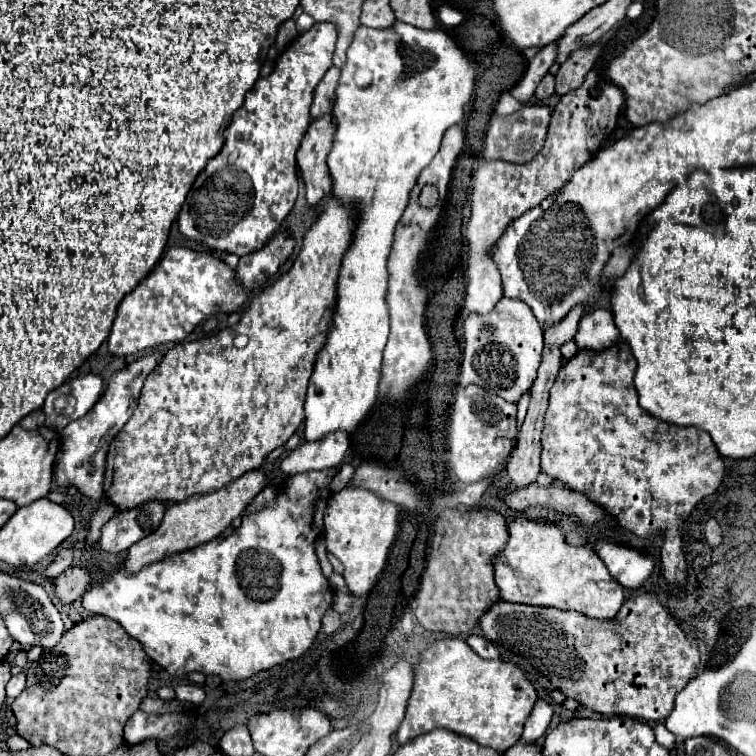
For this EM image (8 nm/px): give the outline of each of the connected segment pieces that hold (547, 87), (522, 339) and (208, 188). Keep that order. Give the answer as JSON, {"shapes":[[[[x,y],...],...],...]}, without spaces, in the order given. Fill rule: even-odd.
{"shapes":[[[[546,74],[542,78],[542,82],[538,84],[538,88],[536,88],[536,98],[548,100],[552,94],[554,94],[554,76],[552,74]]],[[[502,298],[490,314],[470,314],[464,320],[462,330],[464,350],[460,358],[458,386],[478,384],[506,402],[518,404],[518,400],[532,388],[544,348],[544,332],[532,310],[520,300]]],[[[316,22],[308,32],[298,36],[278,58],[270,76],[256,80],[252,90],[246,92],[244,104],[234,112],[226,132],[222,150],[206,164],[198,174],[180,214],[178,228],[186,240],[200,242],[210,250],[224,250],[238,256],[250,254],[262,248],[272,234],[280,228],[282,220],[296,200],[296,150],[310,122],[310,102],[314,86],[322,80],[322,74],[332,66],[332,54],[336,46],[338,30],[332,22]]]]}

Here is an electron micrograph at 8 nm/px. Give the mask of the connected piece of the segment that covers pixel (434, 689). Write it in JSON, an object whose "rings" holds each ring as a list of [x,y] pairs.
{"rings":[[[444,638],[428,646],[420,654],[420,662],[414,664],[414,686],[396,740],[406,744],[424,732],[446,728],[504,752],[520,740],[536,698],[534,684],[514,664],[478,658],[464,640]]]}

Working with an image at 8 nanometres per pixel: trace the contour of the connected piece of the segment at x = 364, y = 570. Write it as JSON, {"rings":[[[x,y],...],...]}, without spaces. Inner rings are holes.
{"rings":[[[346,486],[334,492],[328,502],[324,524],[326,524],[326,550],[334,554],[344,566],[344,580],[354,595],[370,592],[378,575],[386,564],[388,550],[396,538],[400,508],[394,502],[386,502],[374,496],[370,490]]]}

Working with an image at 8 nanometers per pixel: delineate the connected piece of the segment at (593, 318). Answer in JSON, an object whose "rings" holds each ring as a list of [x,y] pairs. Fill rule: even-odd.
{"rings":[[[592,310],[582,316],[578,324],[578,332],[574,336],[578,350],[606,350],[618,340],[618,328],[614,326],[614,318],[608,310]]]}

